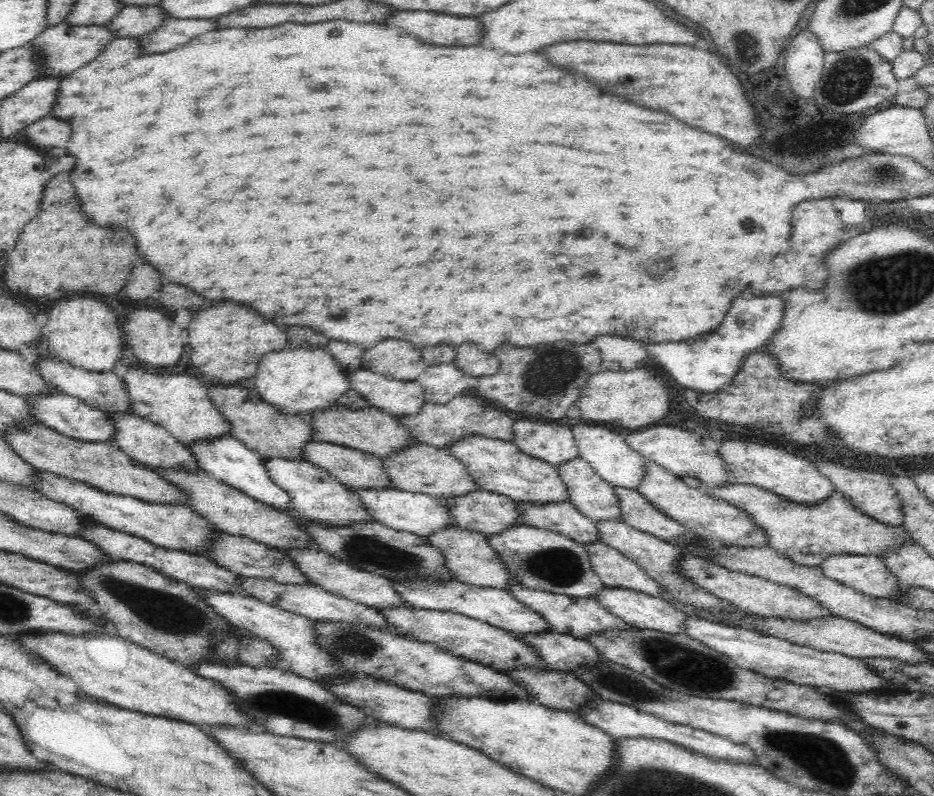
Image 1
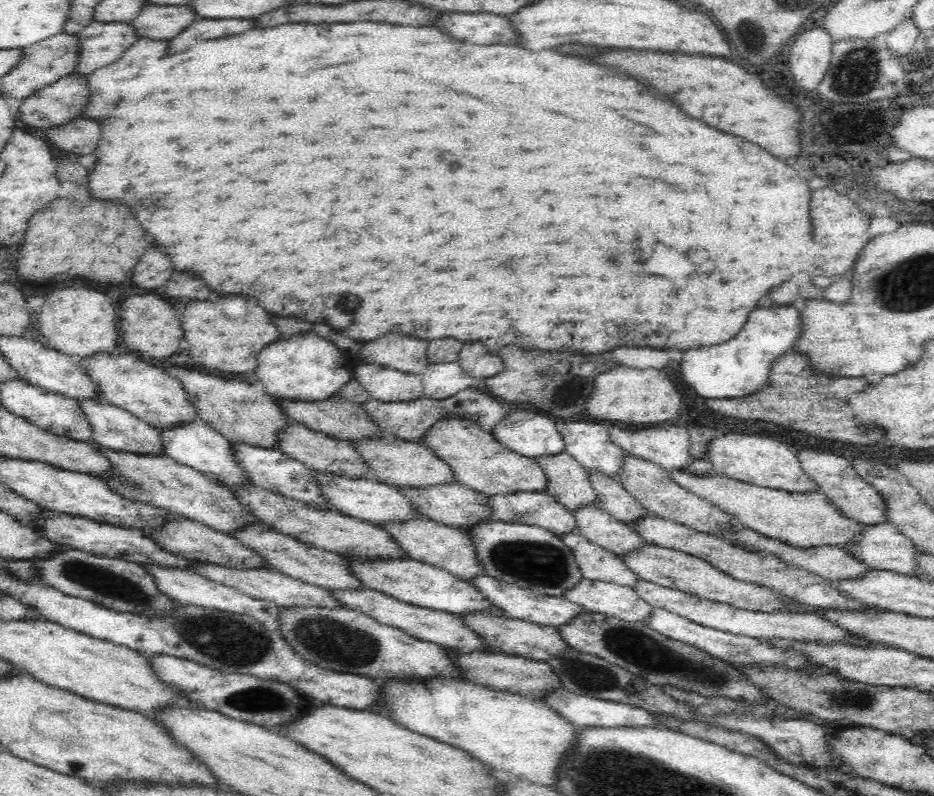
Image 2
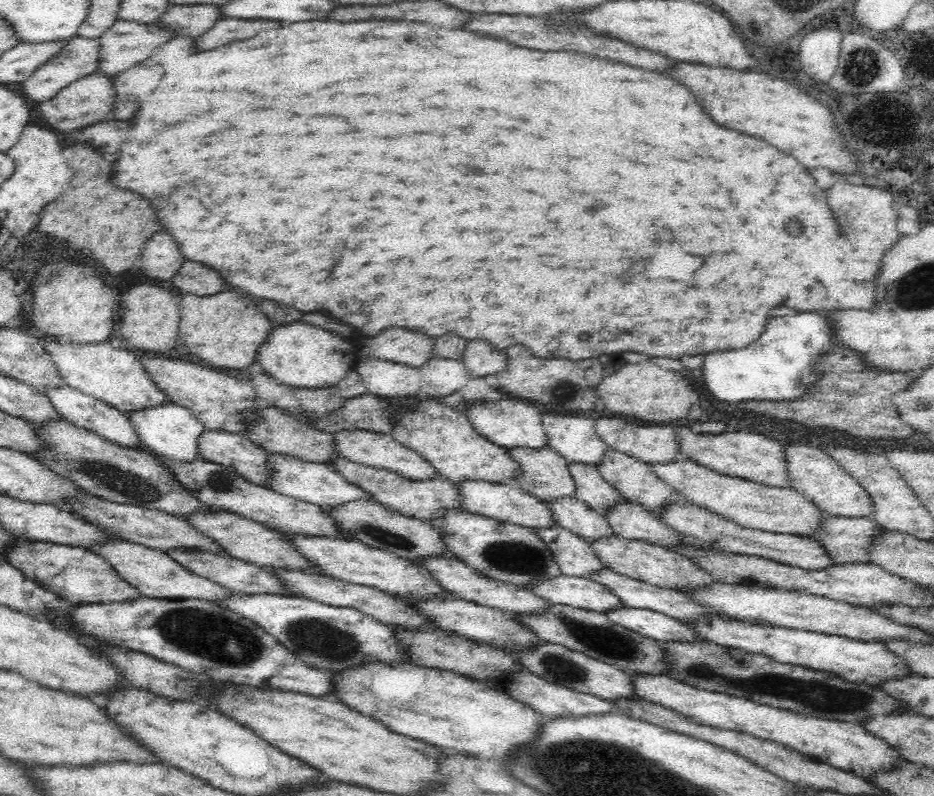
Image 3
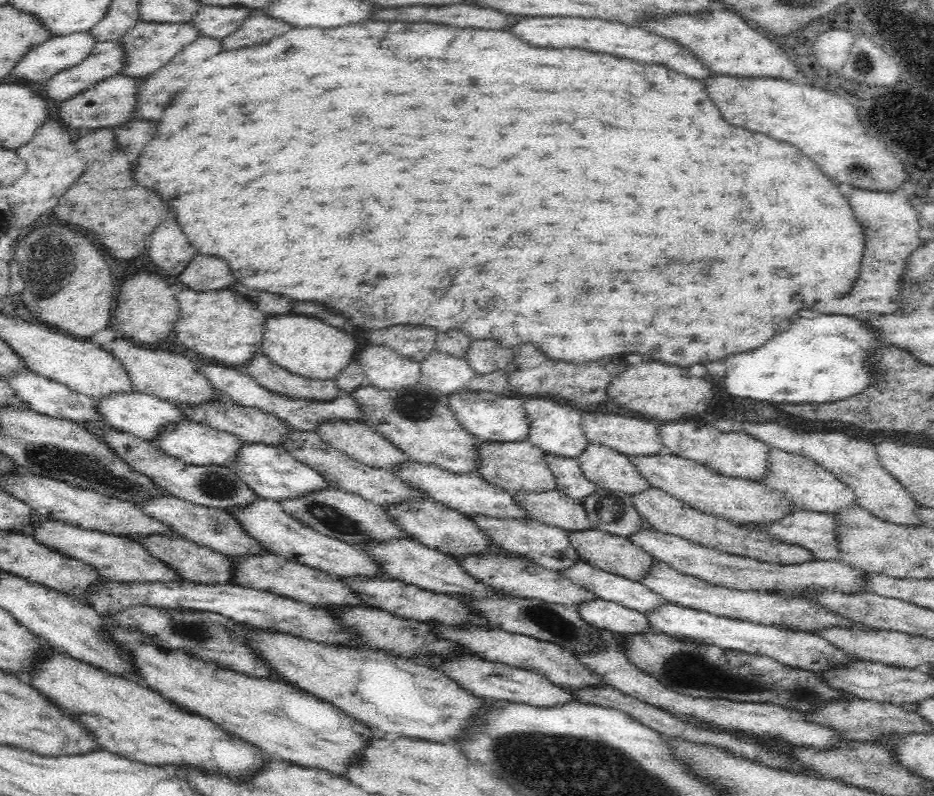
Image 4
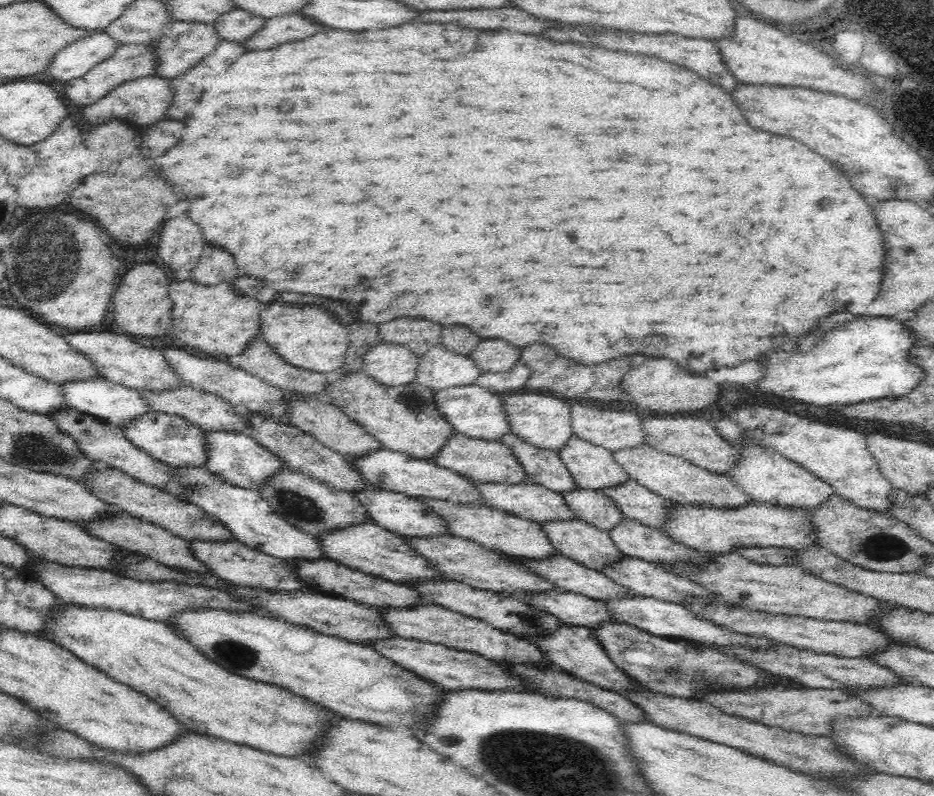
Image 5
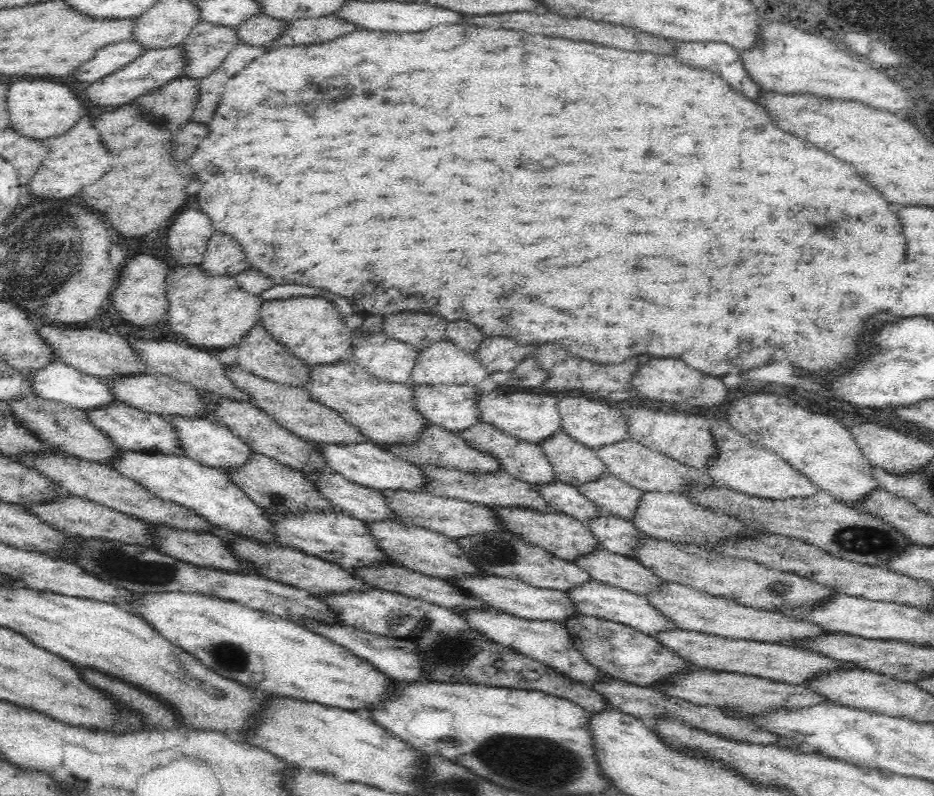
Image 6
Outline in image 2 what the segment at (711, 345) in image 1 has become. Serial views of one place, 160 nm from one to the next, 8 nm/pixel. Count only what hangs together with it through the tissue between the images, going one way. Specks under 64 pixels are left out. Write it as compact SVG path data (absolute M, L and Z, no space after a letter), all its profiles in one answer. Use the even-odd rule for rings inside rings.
M794 306L756 308L742 332L726 344L716 344L700 350L684 352L680 372L684 380L704 398L742 398L761 391L767 385L768 374L776 360L794 351L795 342L802 338L802 313Z

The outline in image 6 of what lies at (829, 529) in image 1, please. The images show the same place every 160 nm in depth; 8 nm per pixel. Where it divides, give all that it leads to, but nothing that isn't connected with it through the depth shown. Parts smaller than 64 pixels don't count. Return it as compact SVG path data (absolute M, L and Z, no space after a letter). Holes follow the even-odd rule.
M630 438L596 449L596 456L606 467L605 472L608 475L616 476L641 491L679 494L686 484L696 484L696 482L709 484L709 486L715 484L703 470L687 467L658 451L648 449L638 442L630 440Z

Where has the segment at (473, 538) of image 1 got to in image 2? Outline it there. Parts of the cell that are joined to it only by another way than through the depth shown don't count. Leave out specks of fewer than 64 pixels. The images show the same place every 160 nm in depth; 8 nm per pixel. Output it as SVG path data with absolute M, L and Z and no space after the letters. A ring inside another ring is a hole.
M415 516L406 522L384 522L374 524L376 527L390 534L390 539L398 543L398 547L406 553L406 558L432 564L436 568L443 568L457 576L462 581L472 581L478 574L484 574L482 565L478 563L472 541L468 539L466 530L457 529L450 525L434 522L422 516Z

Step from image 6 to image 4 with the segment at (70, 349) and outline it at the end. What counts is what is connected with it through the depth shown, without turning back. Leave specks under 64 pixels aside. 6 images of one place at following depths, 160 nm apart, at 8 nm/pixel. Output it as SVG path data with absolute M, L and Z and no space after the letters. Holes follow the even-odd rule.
M122 338L103 344L96 343L96 345L98 345L100 349L106 349L108 353L112 354L112 356L122 364L128 379L130 379L130 383L132 383L133 392L144 392L157 396L160 400L167 400L171 403L189 404L190 406L208 402L208 400L212 400L217 393L222 395L222 392L217 392L217 390L210 385L210 381L208 381L204 375L197 372L199 362L191 362L191 360L185 356L180 356L180 354L170 354L168 350L145 349L144 347L132 345L132 343Z

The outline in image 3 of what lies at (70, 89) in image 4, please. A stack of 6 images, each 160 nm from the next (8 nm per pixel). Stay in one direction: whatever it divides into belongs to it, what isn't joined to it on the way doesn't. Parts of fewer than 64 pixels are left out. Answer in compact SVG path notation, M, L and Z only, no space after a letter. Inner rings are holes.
M77 34L64 46L64 49L51 61L33 72L26 81L22 81L16 88L20 88L22 95L34 102L48 102L63 88L69 87L74 81L98 72L99 67L99 39L82 38Z

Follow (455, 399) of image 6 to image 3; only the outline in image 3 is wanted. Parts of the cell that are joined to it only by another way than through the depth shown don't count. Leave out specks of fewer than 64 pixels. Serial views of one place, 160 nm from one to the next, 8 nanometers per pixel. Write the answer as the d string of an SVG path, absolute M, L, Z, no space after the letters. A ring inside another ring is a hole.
M500 399L494 400L489 404L479 401L466 406L463 412L478 434L505 450L521 447L532 449L547 447L547 437L542 429L542 423L540 423L541 413L535 407L522 401Z

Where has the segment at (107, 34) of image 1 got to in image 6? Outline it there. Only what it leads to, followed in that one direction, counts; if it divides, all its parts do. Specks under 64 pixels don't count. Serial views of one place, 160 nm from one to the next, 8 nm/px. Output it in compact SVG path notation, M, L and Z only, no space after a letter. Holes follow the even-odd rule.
M203 21L182 44L188 62L185 76L201 79L212 74L240 43L237 29Z

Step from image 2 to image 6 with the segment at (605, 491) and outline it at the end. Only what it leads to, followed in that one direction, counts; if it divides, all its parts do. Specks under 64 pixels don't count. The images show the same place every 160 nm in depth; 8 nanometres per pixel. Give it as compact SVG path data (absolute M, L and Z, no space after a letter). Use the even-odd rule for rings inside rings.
M476 422L472 426L468 426L466 430L458 434L471 448L478 449L486 455L490 455L500 463L500 468L506 471L510 476L518 480L530 483L548 484L548 482L556 481L554 473L552 473L552 465L548 463L548 459L542 453L542 449L534 444L529 444L524 440L509 436L488 423Z

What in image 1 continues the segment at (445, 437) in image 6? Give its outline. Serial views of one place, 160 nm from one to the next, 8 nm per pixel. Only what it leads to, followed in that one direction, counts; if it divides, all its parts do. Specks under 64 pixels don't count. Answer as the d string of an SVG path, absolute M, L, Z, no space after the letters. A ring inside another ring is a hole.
M578 456L554 467L566 487L568 501L578 512L593 521L620 520L612 485L602 480L586 460Z

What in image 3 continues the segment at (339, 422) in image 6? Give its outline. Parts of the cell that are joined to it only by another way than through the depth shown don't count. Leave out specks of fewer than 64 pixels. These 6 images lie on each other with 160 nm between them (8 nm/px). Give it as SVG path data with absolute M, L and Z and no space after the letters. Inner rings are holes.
M342 430L333 434L333 446L339 455L345 456L352 462L368 467L384 469L402 475L408 480L428 480L437 476L436 469L426 462L414 450L410 450L395 442L388 433L376 433L364 430Z

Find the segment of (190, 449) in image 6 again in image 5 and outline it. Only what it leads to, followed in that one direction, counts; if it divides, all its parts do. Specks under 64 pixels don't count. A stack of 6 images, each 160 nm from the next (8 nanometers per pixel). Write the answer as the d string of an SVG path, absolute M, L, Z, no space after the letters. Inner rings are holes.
M203 430L205 434L204 449L206 449L206 462L204 467L222 480L228 481L234 486L259 490L260 486L278 470L284 470L286 463L272 455L270 451L262 448L262 445L250 438L246 432L226 432L226 430Z

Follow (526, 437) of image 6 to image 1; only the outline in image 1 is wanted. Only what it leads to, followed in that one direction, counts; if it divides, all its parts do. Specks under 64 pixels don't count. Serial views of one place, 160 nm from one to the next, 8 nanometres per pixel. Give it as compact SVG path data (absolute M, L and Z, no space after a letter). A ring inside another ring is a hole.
M576 424L570 429L578 448L578 456L586 460L602 480L613 486L636 489L644 476L644 464L648 460L625 444L625 436L611 432L603 425Z

